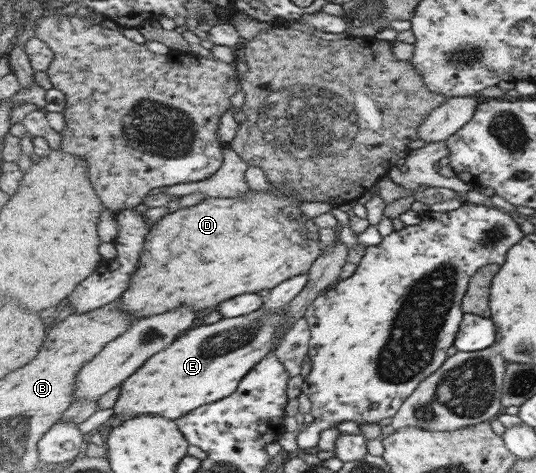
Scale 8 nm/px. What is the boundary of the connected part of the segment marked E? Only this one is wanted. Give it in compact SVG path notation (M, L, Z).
M264 305L255 312L243 315L237 318L222 318L214 325L202 325L192 331L188 331L172 349L164 349L164 353L158 353L140 369L140 373L134 373L124 381L122 393L119 394L116 405L113 408L113 415L120 421L130 421L136 419L138 415L144 413L154 413L164 419L178 420L192 411L203 408L203 405L216 403L230 397L240 385L240 382L246 377L252 369L256 367L265 357L271 355L279 347L281 342L281 323L287 317L286 306L282 306L273 313Z

